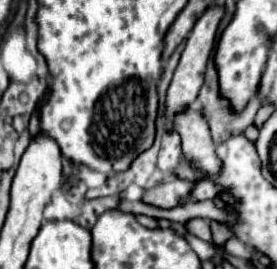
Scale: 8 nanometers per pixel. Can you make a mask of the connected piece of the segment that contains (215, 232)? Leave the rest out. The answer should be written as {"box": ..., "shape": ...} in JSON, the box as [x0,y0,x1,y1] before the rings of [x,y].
{"box":[211,221,233,248],"shape":[[[212,221],[211,223],[212,241],[220,248],[225,242],[233,237],[230,227],[223,223]]]}

